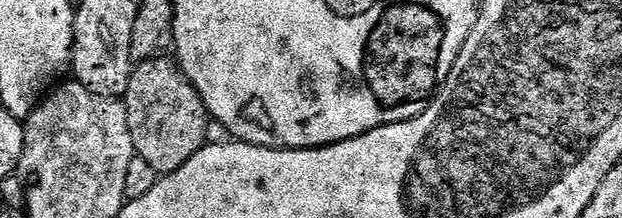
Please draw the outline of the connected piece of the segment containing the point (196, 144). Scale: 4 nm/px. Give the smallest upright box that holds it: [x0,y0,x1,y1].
[124,62,211,174]

